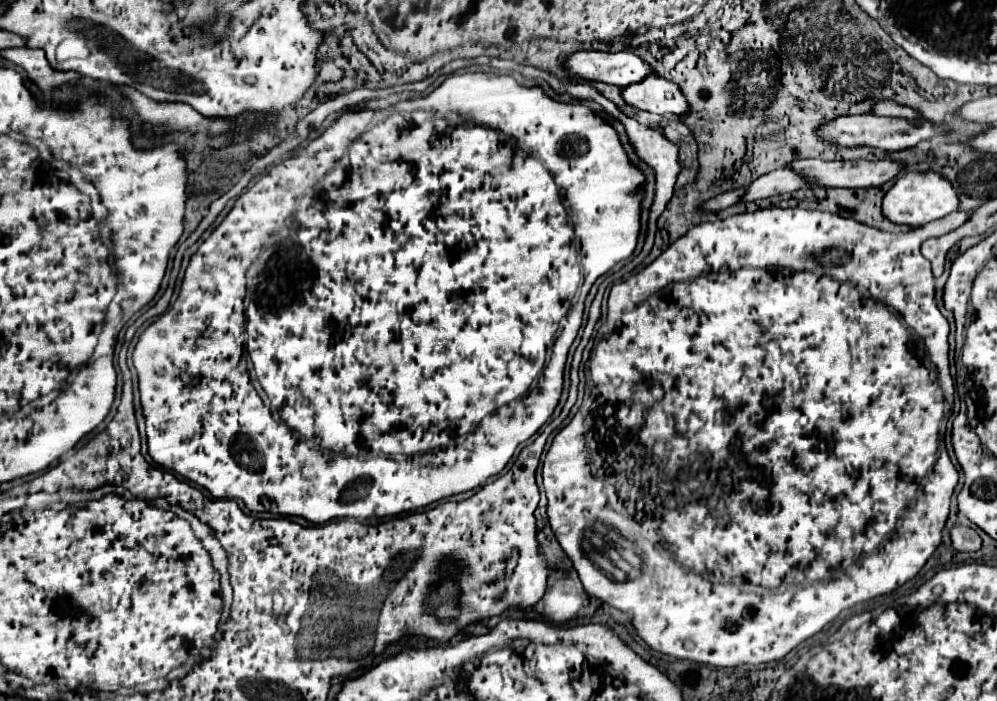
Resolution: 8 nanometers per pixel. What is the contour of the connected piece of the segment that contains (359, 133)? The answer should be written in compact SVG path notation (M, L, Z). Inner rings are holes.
M467 72L451 75L432 93L422 98L422 110L414 110L414 112L406 112L406 114L384 114L384 112L372 112L372 110L348 110L348 112L344 112L340 118L336 118L326 128L326 132L322 136L312 140L300 152L286 158L284 164L274 166L268 174L264 174L252 188L248 188L236 200L236 204L232 206L228 216L200 244L198 252L192 256L190 266L186 268L186 274L184 274L184 280L182 280L180 296L174 302L174 306L166 314L162 314L156 322L152 322L144 330L144 334L140 336L140 340L134 348L132 360L134 360L136 372L138 372L140 398L142 398L142 408L144 408L144 416L146 416L148 452L150 452L152 460L156 464L160 464L162 468L176 472L182 478L206 488L214 498L240 498L250 512L262 512L262 506L264 506L264 510L270 512L270 514L300 516L300 518L304 518L306 522L312 522L312 524L324 524L324 522L338 520L338 518L358 518L358 520L390 518L390 516L398 516L398 514L404 514L404 512L416 512L416 510L426 508L426 506L440 502L444 498L464 494L464 492L468 492L476 486L482 486L488 478L492 478L492 476L496 476L498 472L504 470L504 466L512 458L518 444L522 444L530 436L534 436L540 430L540 426L548 422L554 408L558 406L560 396L562 396L568 350L570 350L572 342L576 340L576 334L582 326L584 300L586 300L592 284L596 282L596 278L600 278L600 276L609 272L614 264L618 264L620 260L630 258L636 250L636 244L638 244L638 238L640 238L640 214L642 214L642 194L638 190L644 182L646 182L646 174L630 162L630 158L628 158L628 154L626 154L626 150L624 150L624 146L618 138L618 132L604 118L600 118L592 108L582 106L582 104L554 100L538 86L528 88L524 84L518 84L512 74ZM244 324L246 324L246 332L248 332L248 352L250 352L254 370L260 376L260 384L266 390L266 396L270 398L272 408L280 414L280 420L290 428L286 428L286 426L282 426L282 422L278 422L278 418L272 414L272 410L268 406L264 406L262 398L258 396L258 392L252 386L252 380L250 380L250 374L248 374L248 368L246 368L246 360L244 360ZM290 430L294 430L294 434L298 434L298 438L306 438L310 442L294 440L294 434Z

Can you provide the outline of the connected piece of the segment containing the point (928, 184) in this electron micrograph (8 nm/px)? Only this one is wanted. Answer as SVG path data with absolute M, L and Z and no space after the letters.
M906 172L894 182L894 186L886 192L882 202L882 212L888 220L908 226L922 226L940 220L958 208L960 208L960 198L954 186L938 172Z

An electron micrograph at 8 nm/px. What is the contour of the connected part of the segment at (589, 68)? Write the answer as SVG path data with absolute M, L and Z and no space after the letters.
M574 52L566 58L564 68L568 78L584 78L614 86L638 84L656 74L654 68L634 52Z

